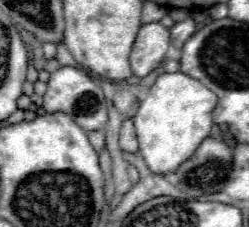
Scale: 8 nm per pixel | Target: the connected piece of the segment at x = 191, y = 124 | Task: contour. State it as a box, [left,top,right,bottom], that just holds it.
[132,71,218,173]

